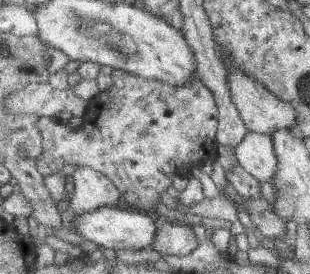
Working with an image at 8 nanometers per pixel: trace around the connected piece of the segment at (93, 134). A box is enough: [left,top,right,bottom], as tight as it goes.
[36,69,220,212]

